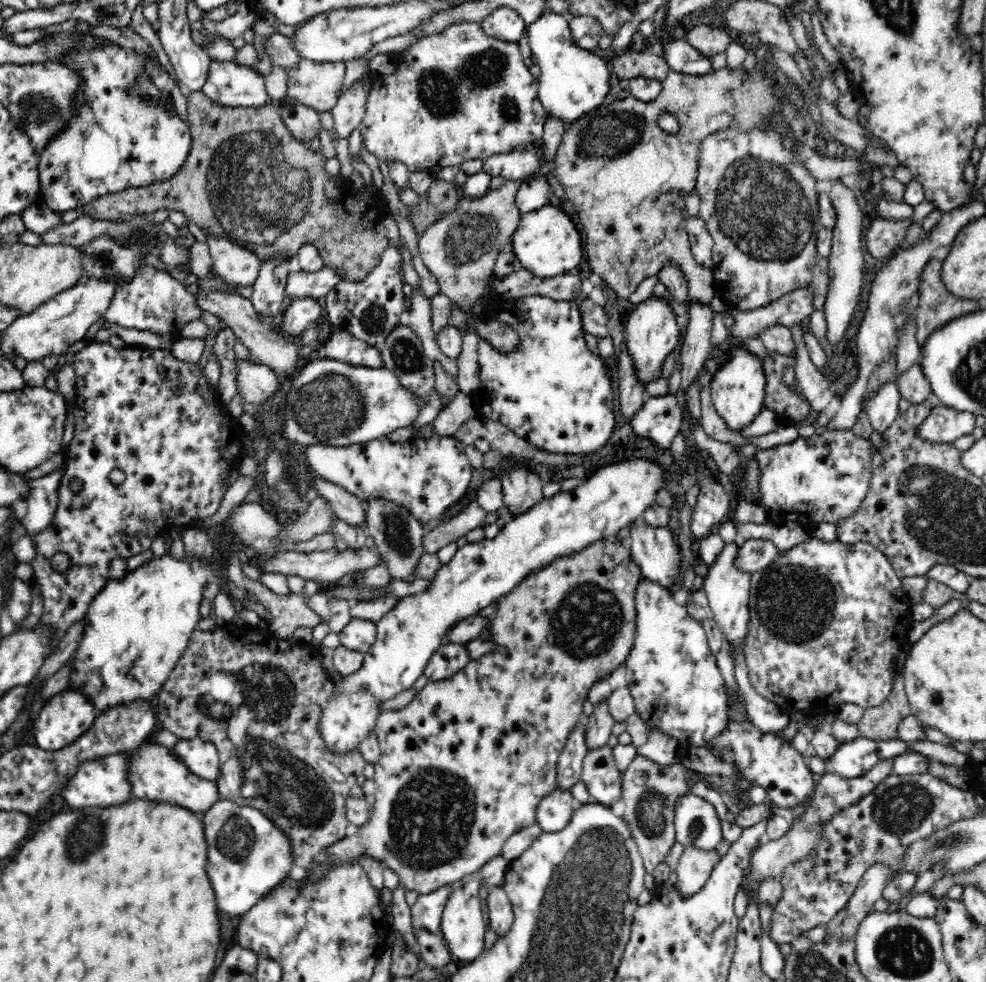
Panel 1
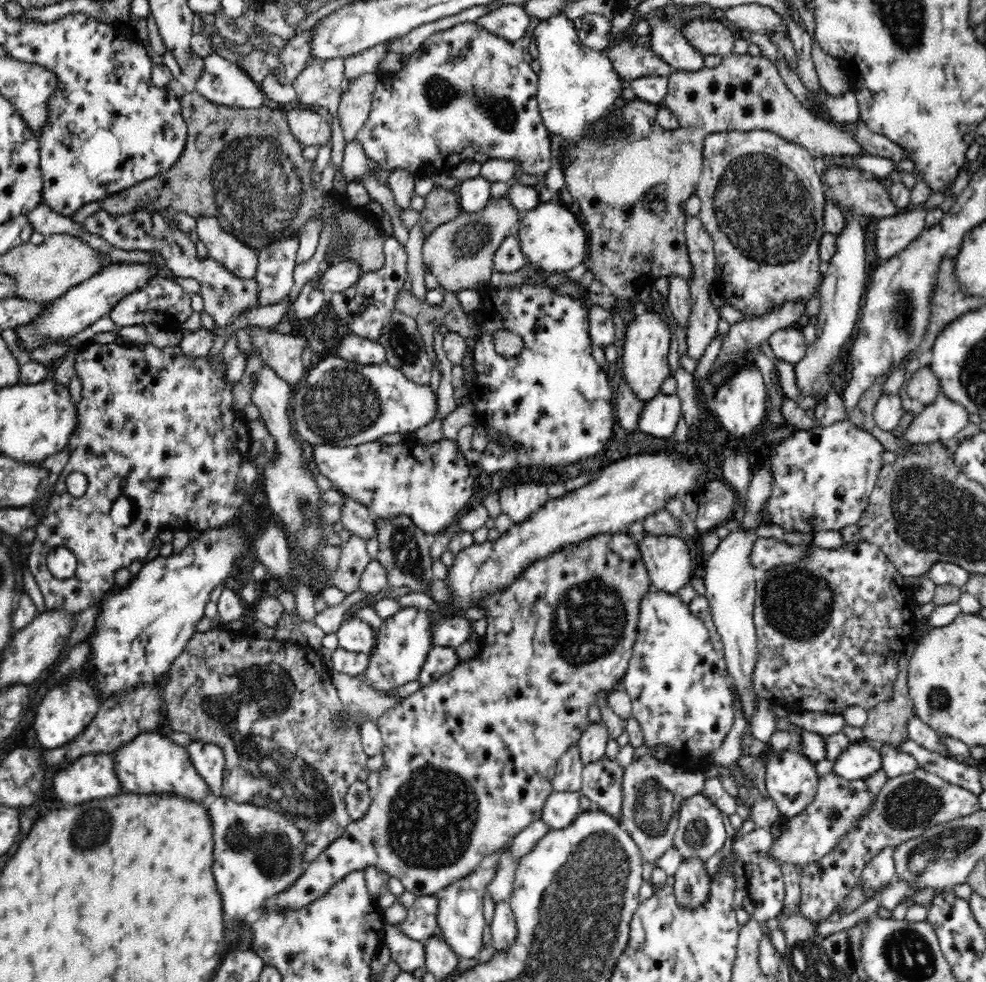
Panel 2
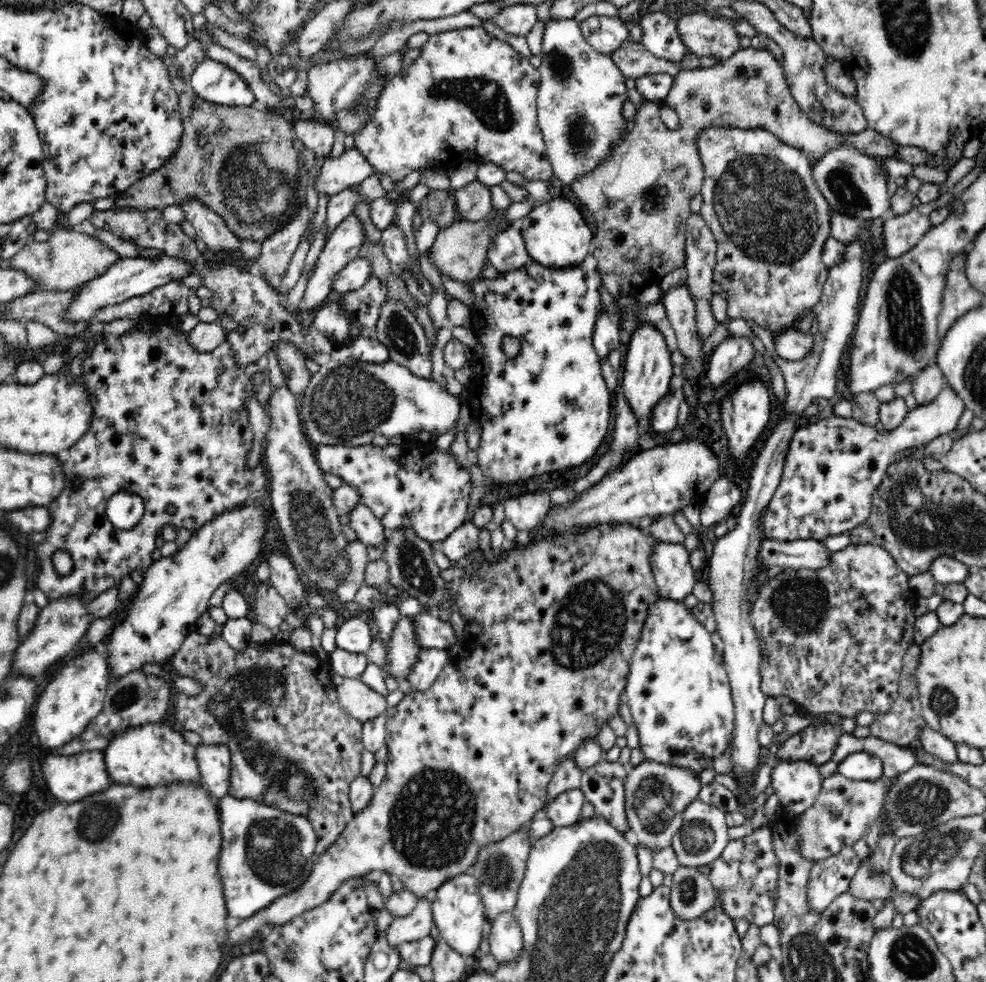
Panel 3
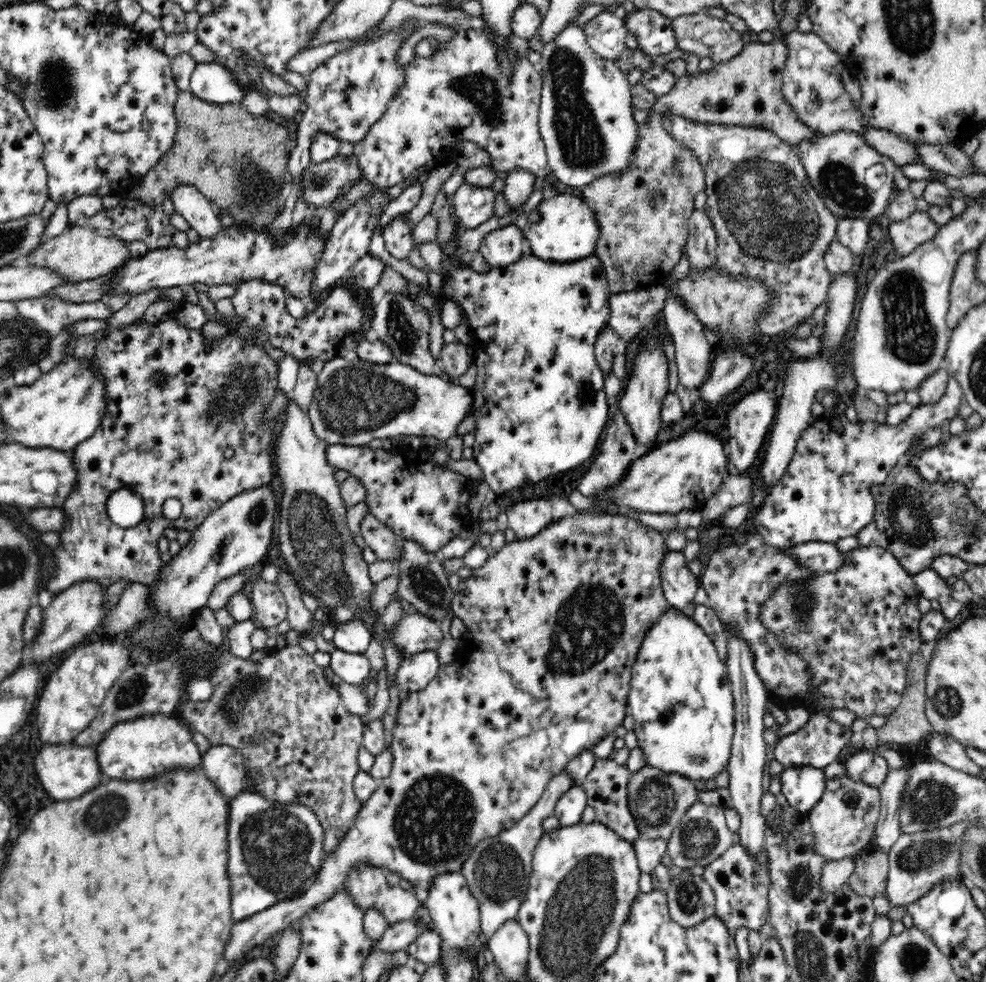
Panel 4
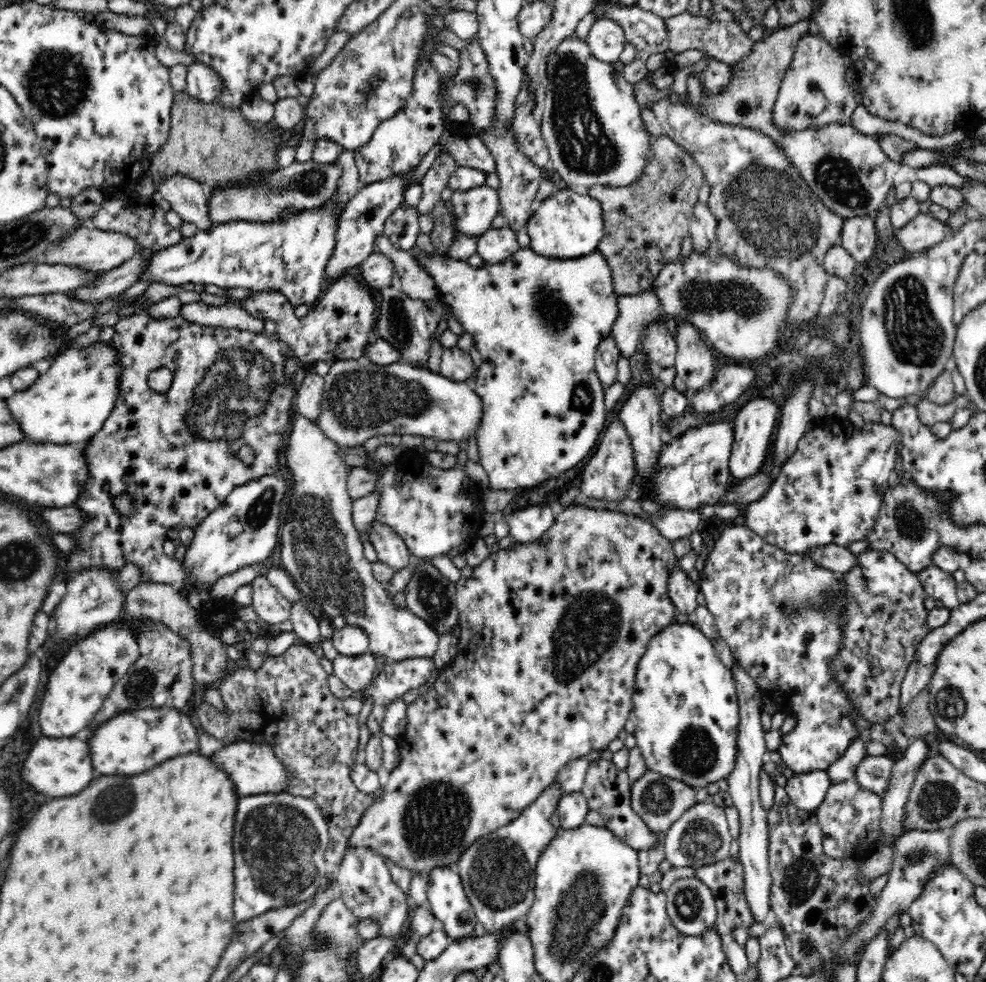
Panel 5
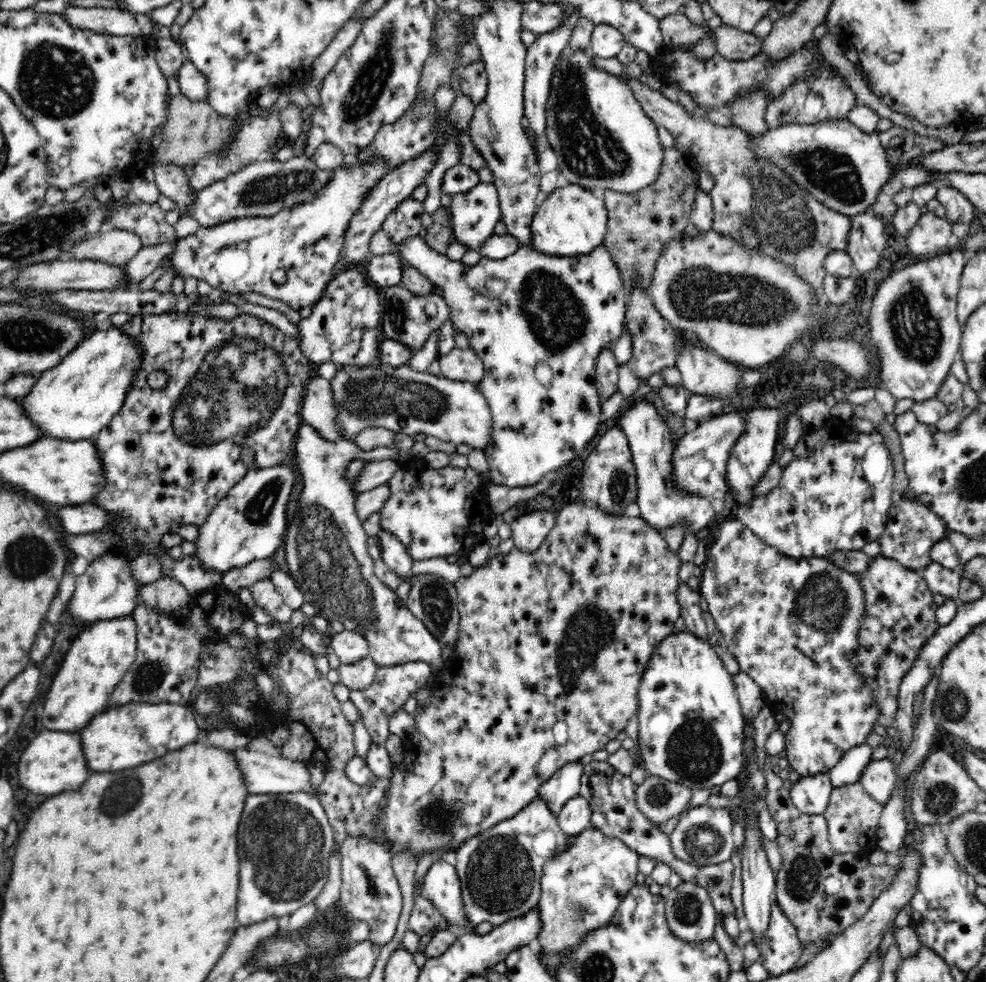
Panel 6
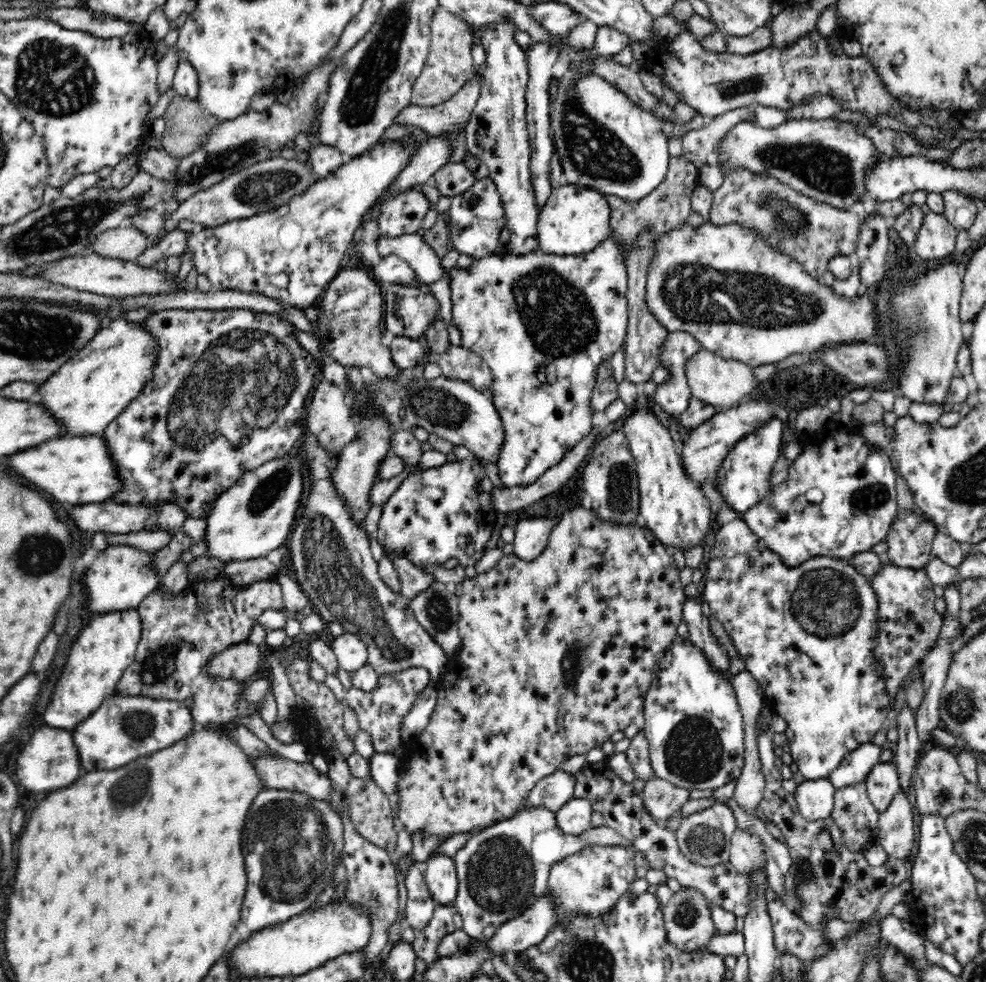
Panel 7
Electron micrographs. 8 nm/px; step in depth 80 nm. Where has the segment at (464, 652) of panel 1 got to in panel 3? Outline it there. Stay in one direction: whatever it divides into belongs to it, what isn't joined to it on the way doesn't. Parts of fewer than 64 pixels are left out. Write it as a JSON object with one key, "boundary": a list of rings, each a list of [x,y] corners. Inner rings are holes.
{"boundary":[[[422,649],[413,671],[407,676],[411,688],[413,690],[427,689],[450,662],[455,662],[455,659],[449,655],[448,649]]]}

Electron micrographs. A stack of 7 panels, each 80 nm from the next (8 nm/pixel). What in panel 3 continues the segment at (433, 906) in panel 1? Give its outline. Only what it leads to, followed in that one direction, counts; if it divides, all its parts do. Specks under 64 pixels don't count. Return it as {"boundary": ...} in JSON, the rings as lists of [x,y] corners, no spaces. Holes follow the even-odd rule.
{"boundary":[[[420,897],[408,916],[396,917],[387,928],[387,939],[392,946],[415,941],[435,934],[432,916],[432,897]]]}

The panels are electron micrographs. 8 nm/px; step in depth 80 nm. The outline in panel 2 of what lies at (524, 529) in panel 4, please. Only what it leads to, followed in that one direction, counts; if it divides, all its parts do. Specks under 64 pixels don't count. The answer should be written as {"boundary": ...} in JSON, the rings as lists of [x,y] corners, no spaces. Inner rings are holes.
{"boundary":[[[528,478],[522,480],[527,481],[519,482],[514,485],[508,484],[508,486],[504,486],[499,490],[502,513],[508,515],[508,518],[513,523],[520,523],[524,520],[528,520],[534,512],[538,511],[540,506],[544,505],[549,500],[546,485],[542,485],[533,478],[532,480],[530,479],[530,481]]]}

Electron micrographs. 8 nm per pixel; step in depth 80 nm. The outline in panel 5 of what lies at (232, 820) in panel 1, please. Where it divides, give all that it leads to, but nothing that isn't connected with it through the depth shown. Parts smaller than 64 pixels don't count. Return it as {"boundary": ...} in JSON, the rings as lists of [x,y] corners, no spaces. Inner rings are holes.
{"boundary":[[[264,793],[264,794],[250,794],[246,796],[240,796],[238,804],[236,804],[236,816],[234,816],[234,882],[236,882],[236,888],[234,888],[234,920],[236,922],[244,922],[250,920],[258,914],[264,914],[268,910],[274,908],[280,908],[280,906],[286,906],[286,904],[298,904],[308,900],[312,894],[318,891],[326,883],[326,874],[330,873],[332,867],[326,862],[324,853],[330,842],[330,835],[328,834],[328,825],[326,821],[322,819],[322,813],[318,805],[312,801],[312,799],[302,798],[300,795],[288,795],[288,793]]]}

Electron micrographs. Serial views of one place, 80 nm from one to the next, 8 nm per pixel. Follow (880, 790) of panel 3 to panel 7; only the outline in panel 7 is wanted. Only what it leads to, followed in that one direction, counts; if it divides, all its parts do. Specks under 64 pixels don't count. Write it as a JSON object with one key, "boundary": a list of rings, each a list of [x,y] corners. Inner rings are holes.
{"boundary":[[[863,782],[837,788],[833,797],[830,819],[840,827],[844,845],[851,851],[860,851],[873,838],[880,812],[869,799]]]}

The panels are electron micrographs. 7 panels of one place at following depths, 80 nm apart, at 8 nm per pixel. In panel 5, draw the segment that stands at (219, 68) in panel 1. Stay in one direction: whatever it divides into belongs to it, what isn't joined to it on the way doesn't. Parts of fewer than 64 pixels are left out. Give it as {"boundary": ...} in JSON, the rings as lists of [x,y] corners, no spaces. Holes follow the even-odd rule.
{"boundary":[[[201,63],[190,64],[186,93],[199,101],[216,103],[225,91],[223,82],[214,69]]]}

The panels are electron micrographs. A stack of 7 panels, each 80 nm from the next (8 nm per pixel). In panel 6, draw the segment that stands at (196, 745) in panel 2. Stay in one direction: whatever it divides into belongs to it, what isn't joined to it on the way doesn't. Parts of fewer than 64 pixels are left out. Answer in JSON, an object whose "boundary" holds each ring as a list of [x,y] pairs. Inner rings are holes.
{"boundary":[[[266,736],[256,737],[246,746],[238,747],[230,753],[235,756],[249,795],[284,794],[300,791],[314,793],[316,790],[316,788],[312,789],[308,767],[304,767],[300,762],[284,758],[279,748],[273,745]]]}

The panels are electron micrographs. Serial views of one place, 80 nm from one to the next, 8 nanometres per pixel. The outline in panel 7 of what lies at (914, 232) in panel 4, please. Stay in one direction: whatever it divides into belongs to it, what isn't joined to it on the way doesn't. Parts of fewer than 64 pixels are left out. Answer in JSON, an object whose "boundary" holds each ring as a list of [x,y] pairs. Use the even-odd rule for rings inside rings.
{"boundary":[[[924,214],[922,226],[912,244],[916,254],[926,260],[942,260],[950,256],[955,252],[956,230],[944,214]]]}

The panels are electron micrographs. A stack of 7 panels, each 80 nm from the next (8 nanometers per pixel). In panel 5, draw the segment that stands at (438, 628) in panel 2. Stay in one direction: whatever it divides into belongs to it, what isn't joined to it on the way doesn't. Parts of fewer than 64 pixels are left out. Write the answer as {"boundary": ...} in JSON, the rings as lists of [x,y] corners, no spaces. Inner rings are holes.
{"boundary":[[[294,410],[289,421],[284,456],[286,468],[294,481],[294,488],[288,500],[288,514],[280,528],[282,544],[281,561],[285,570],[295,581],[302,597],[307,597],[327,619],[343,614],[347,623],[360,627],[369,638],[369,652],[386,656],[395,662],[408,658],[432,657],[436,652],[439,634],[430,624],[413,614],[410,610],[396,609],[392,599],[386,595],[382,583],[372,575],[372,565],[364,558],[360,533],[352,519],[353,501],[347,492],[348,468],[346,461],[338,455],[341,445],[328,439],[318,428],[316,422]]]}

